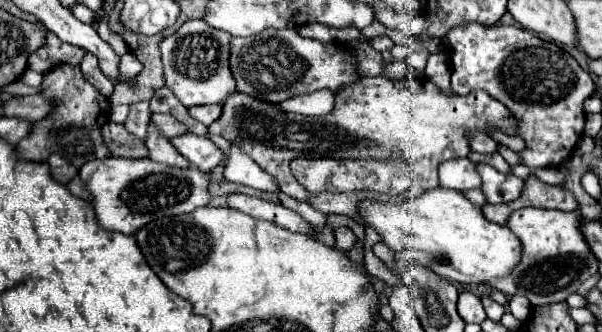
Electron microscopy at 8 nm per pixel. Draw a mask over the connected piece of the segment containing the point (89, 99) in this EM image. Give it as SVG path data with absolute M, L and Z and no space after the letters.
M63 66L55 68L55 72L49 72L43 78L43 96L57 100L57 108L51 112L41 122L33 124L33 130L27 138L23 138L17 148L19 156L25 160L35 160L35 162L45 162L53 152L63 154L71 164L77 164L81 168L83 164L97 160L97 158L107 158L111 152L103 142L101 128L103 124L109 122L111 116L111 104L109 98L105 98L93 84L89 84L83 74L79 72L79 66Z

